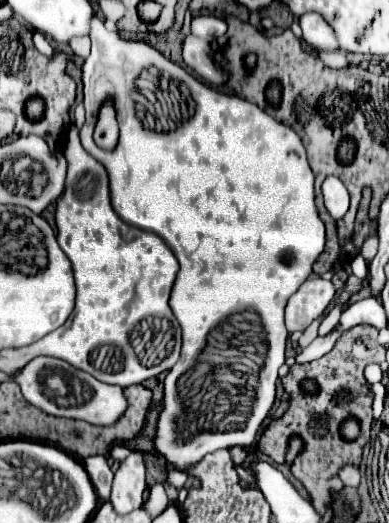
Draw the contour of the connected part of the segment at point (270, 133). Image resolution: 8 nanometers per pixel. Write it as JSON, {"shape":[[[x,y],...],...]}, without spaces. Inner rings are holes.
{"shape":[[[93,16],[89,36],[93,44],[91,54],[83,64],[83,104],[87,122],[81,128],[81,144],[107,168],[111,204],[121,220],[161,236],[181,266],[171,292],[171,310],[181,324],[182,348],[179,360],[163,382],[163,410],[157,418],[153,452],[163,458],[169,468],[189,472],[203,456],[219,448],[253,446],[275,400],[277,370],[285,362],[287,342],[283,310],[289,296],[313,274],[313,262],[325,248],[325,226],[313,202],[313,172],[307,164],[301,138],[289,126],[277,122],[259,106],[241,100],[239,96],[217,92],[189,74],[183,76],[183,82],[189,86],[189,92],[197,102],[193,118],[175,132],[153,134],[151,130],[145,130],[141,122],[137,122],[131,98],[137,70],[125,70],[125,66],[119,66],[117,32],[109,32],[103,26],[103,20]],[[105,98],[113,98],[119,122],[119,144],[113,150],[101,150],[93,142],[93,124],[97,122],[97,110],[101,110],[101,102],[105,102]],[[253,326],[257,326],[257,356],[253,356]]]}

